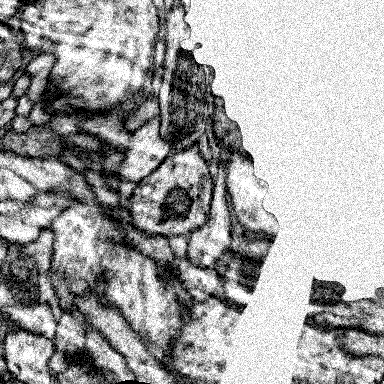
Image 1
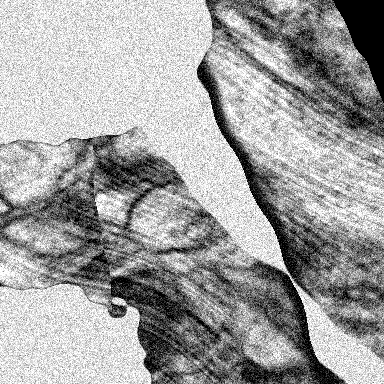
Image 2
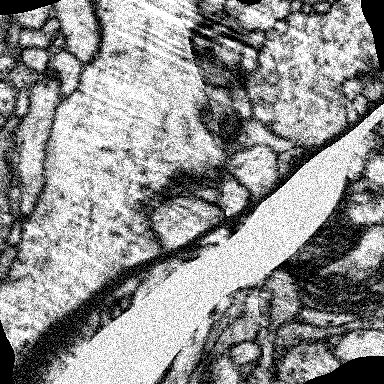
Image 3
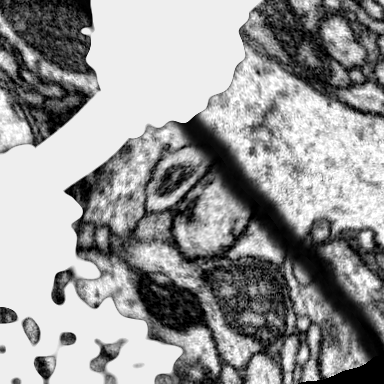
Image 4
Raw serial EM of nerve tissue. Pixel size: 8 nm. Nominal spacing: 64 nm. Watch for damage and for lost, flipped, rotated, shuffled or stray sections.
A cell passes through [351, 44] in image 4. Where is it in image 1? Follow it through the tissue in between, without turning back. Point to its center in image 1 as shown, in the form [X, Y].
[27, 353]

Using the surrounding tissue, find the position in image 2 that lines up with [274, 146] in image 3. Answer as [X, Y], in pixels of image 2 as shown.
[88, 172]

